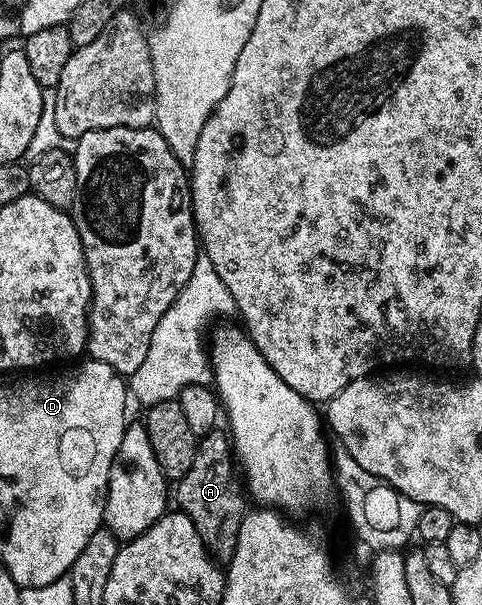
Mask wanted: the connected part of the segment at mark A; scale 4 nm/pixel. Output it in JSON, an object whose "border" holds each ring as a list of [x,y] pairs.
{"border":[[[216,428],[198,439],[193,456],[193,468],[178,479],[173,490],[173,502],[189,520],[193,520],[193,528],[207,545],[207,553],[220,563],[230,563],[233,552],[237,548],[237,536],[241,532],[241,524],[245,507],[245,486],[237,473],[237,462],[233,457],[230,437]]]}

